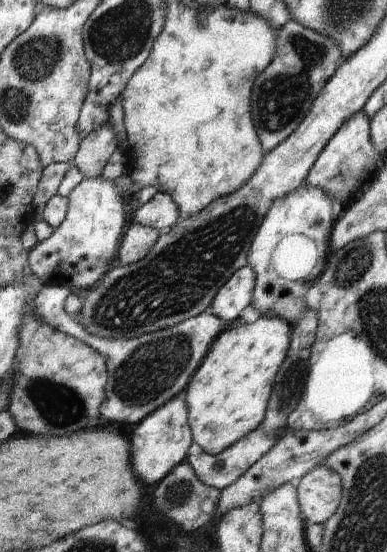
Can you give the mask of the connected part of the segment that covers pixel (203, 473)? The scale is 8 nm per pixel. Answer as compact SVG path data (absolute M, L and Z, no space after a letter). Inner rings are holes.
M259 427L216 456L204 452L197 444L193 443L187 450L188 454L185 461L189 462L189 465L203 483L221 491L236 482L256 461L259 461L274 446L279 436L280 434L268 436Z

